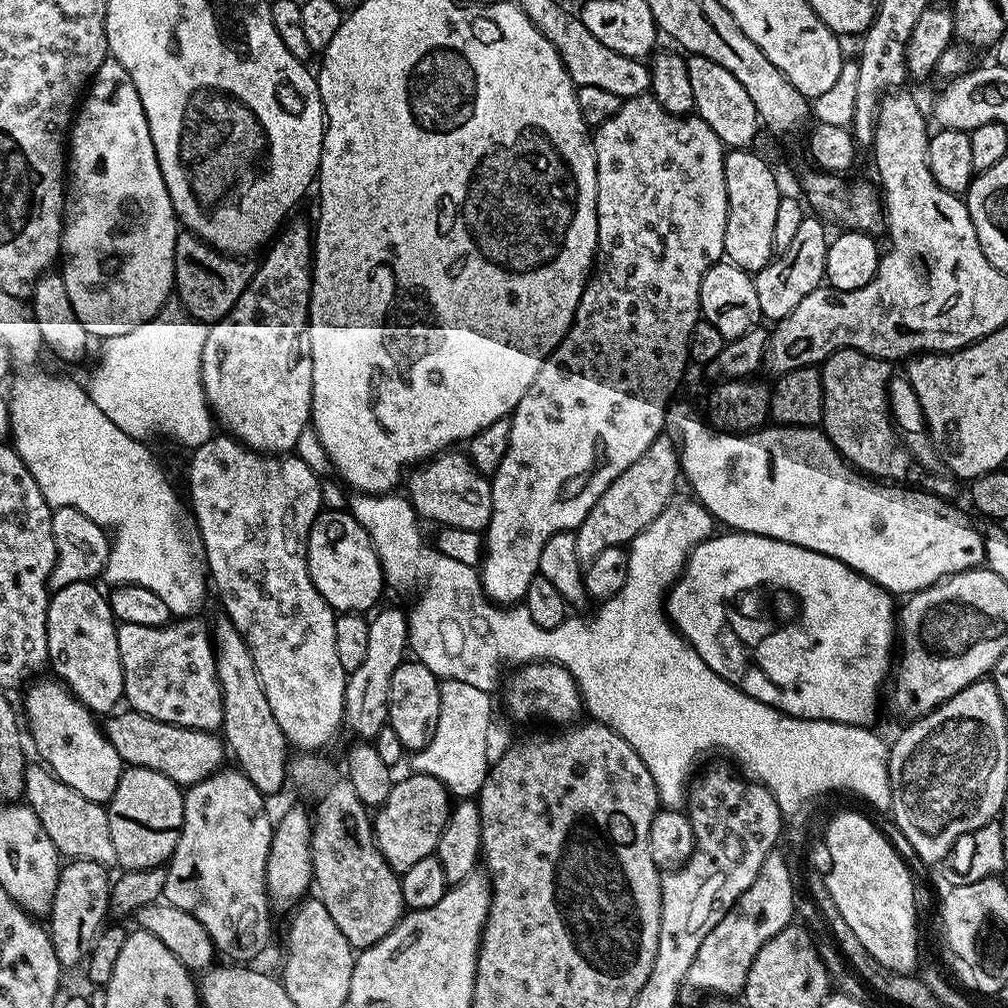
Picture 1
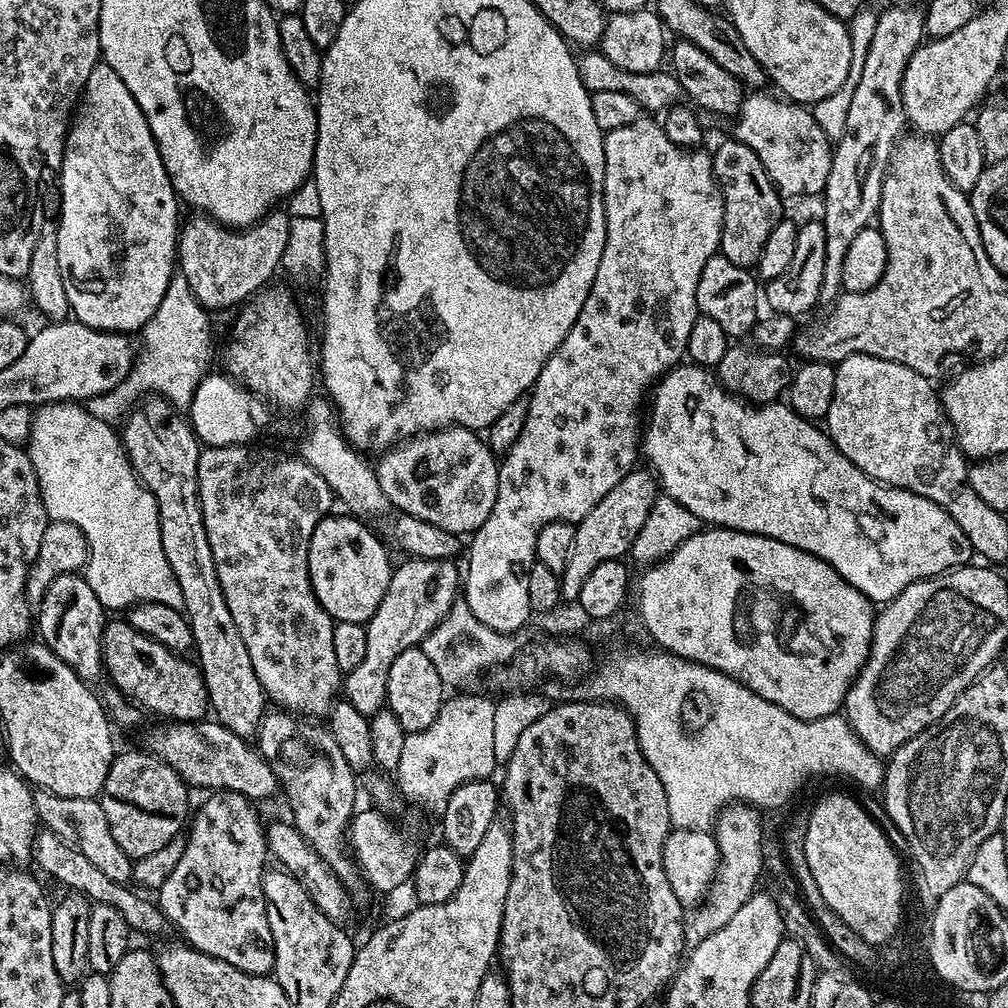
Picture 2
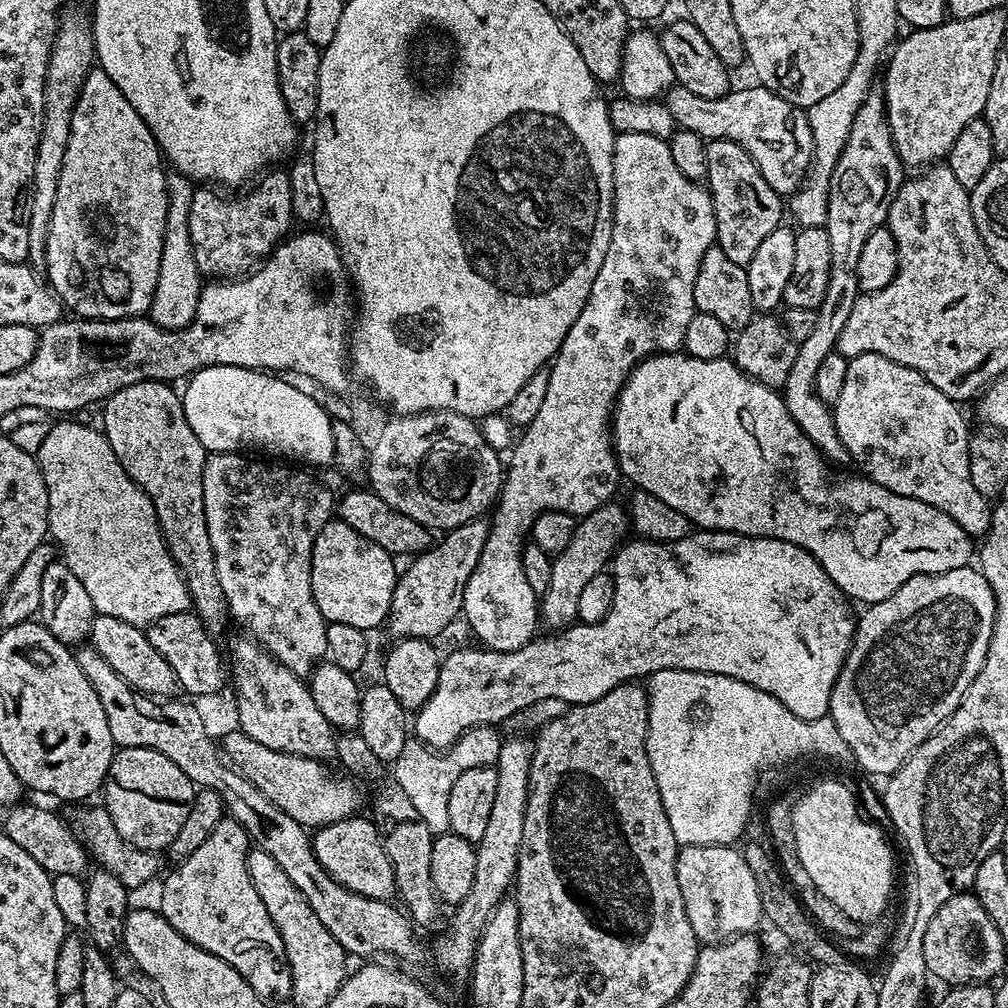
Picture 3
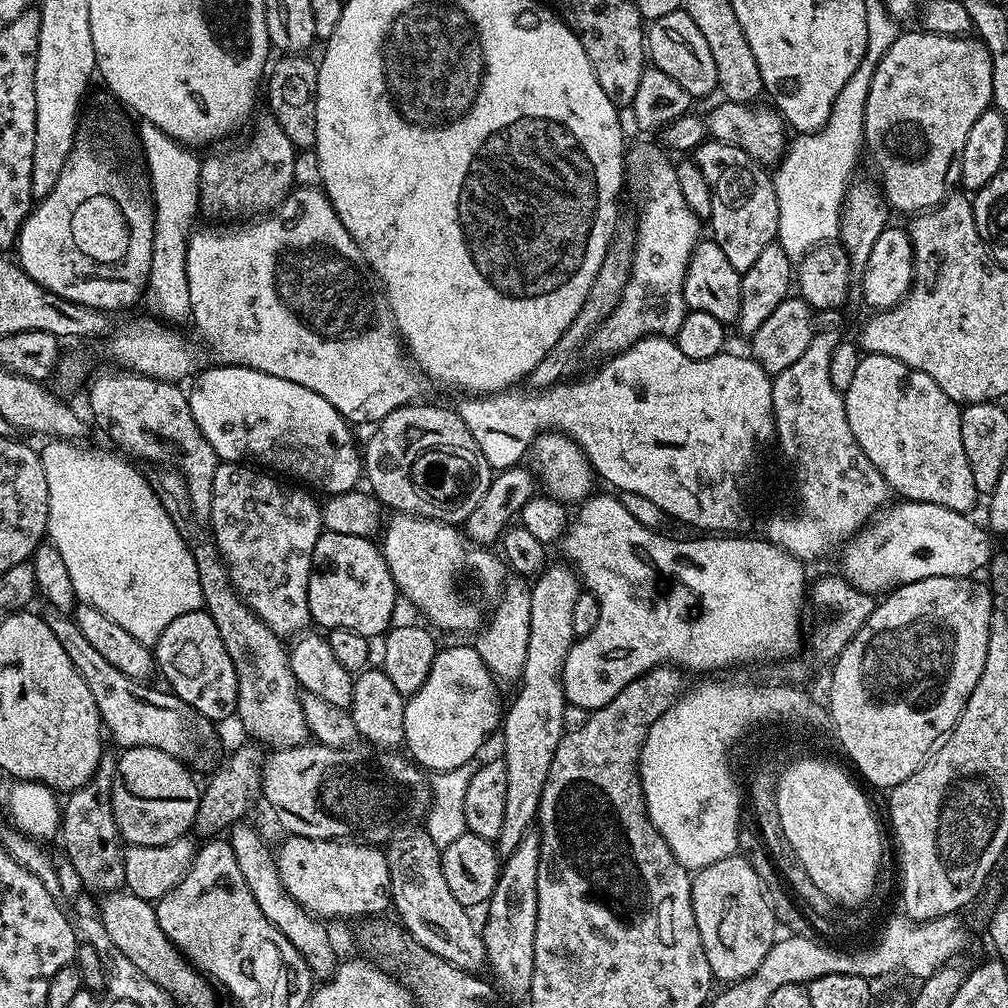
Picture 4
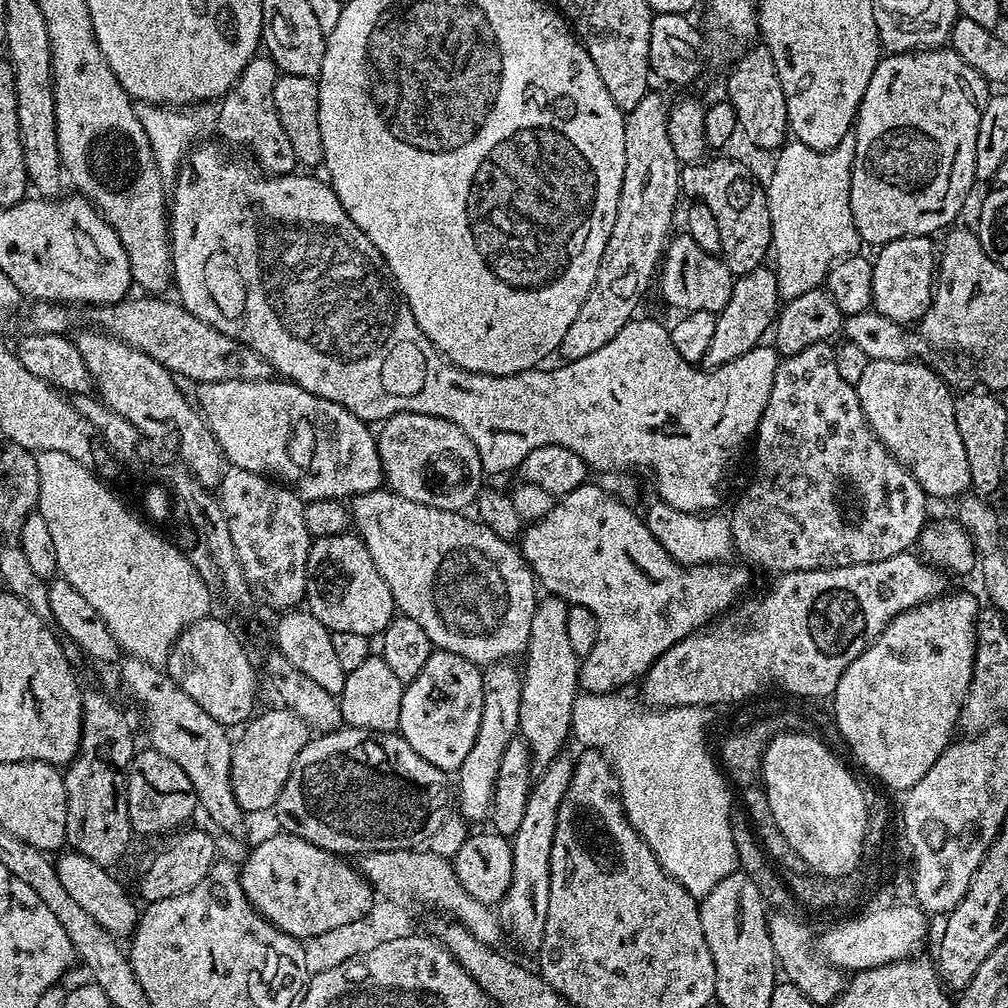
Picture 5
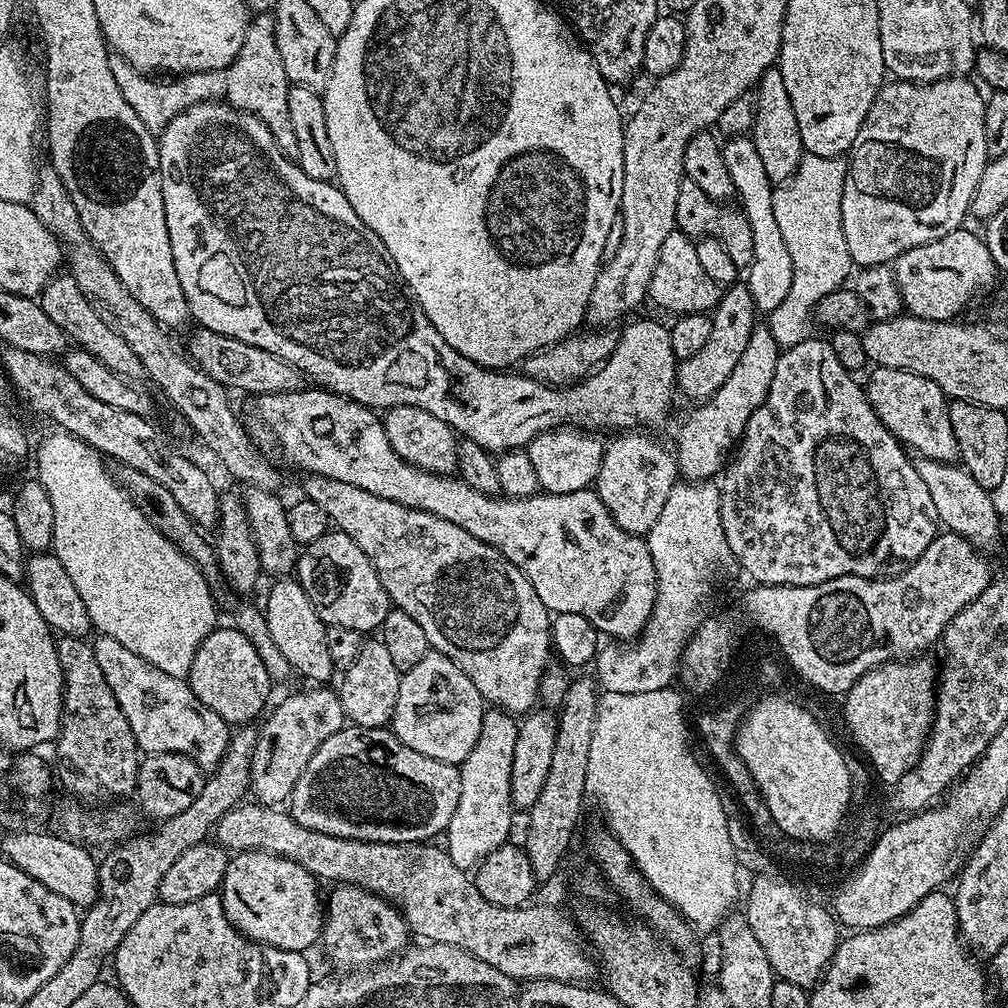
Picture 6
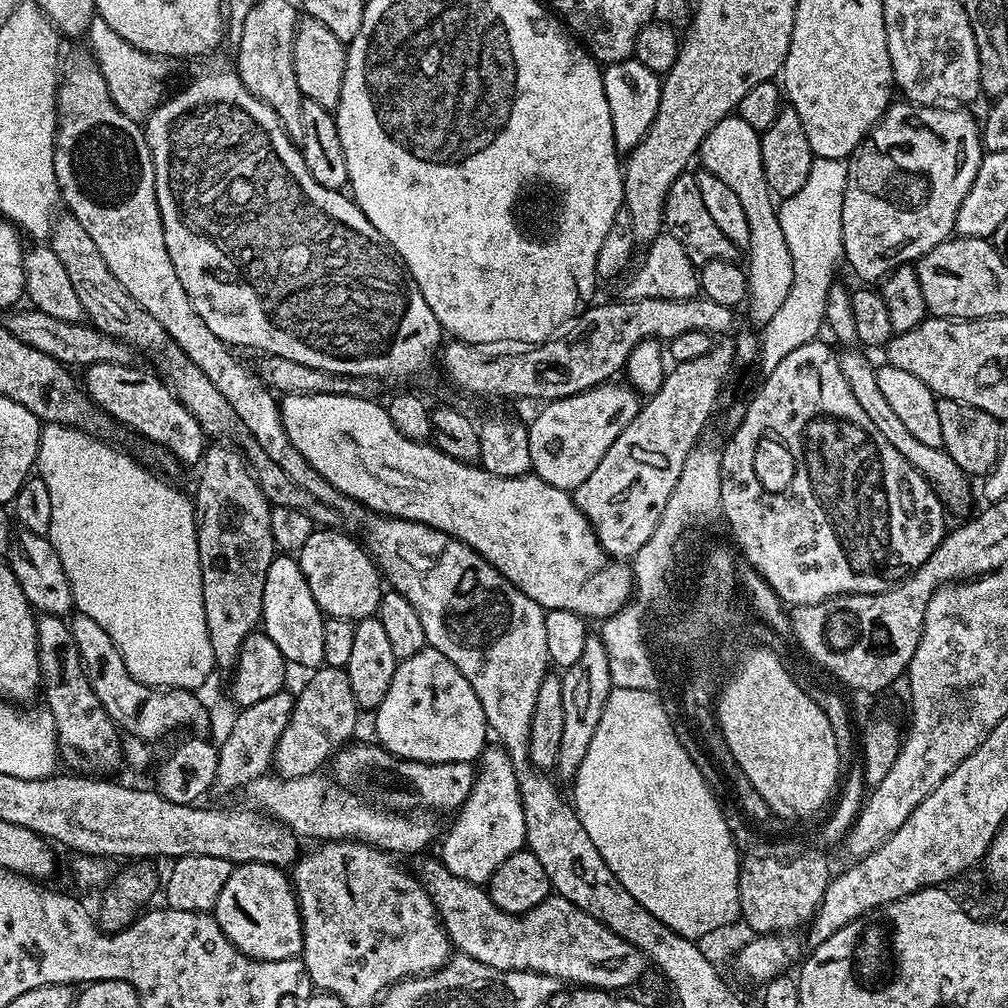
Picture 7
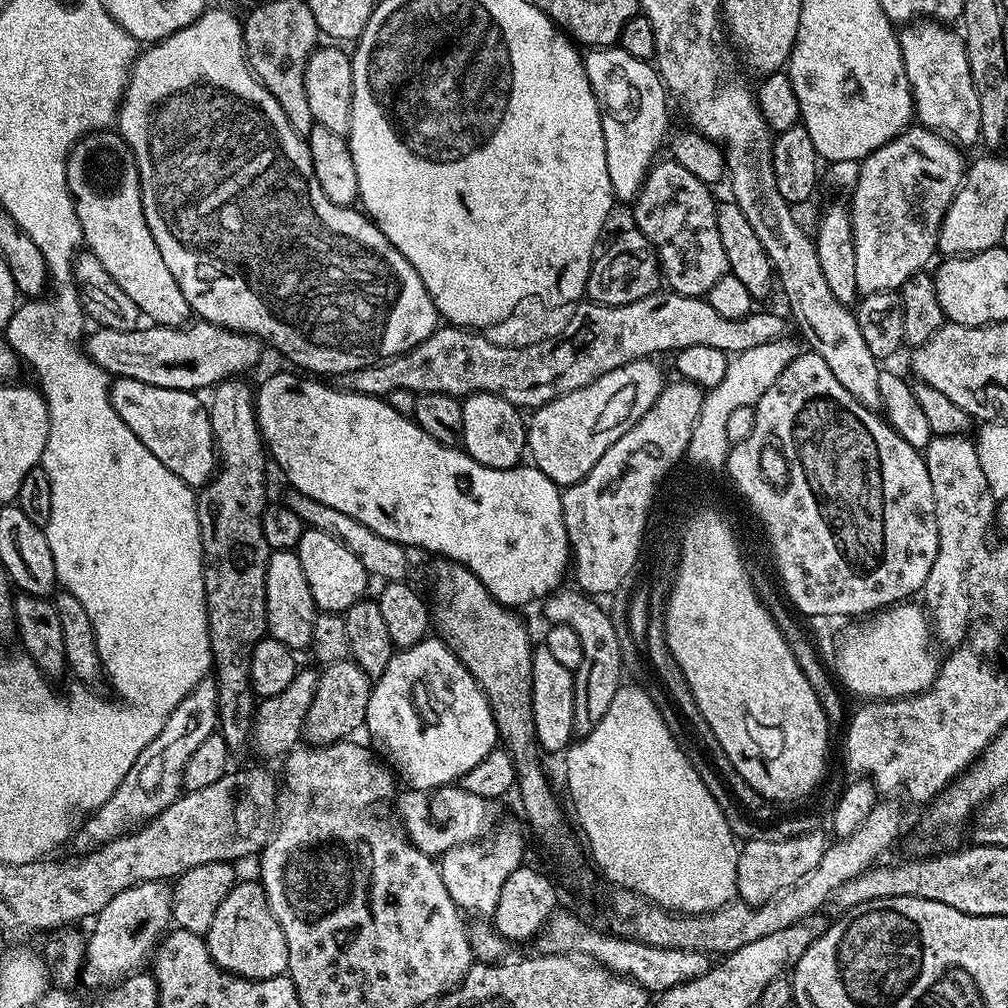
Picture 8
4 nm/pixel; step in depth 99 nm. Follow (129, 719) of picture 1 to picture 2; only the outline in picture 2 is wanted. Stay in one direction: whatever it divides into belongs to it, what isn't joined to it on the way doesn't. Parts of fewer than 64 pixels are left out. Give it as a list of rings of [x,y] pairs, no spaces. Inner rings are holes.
[[[205,718],[199,722],[176,722],[170,728],[152,728],[144,736],[143,747],[162,762],[166,762],[183,778],[185,784],[207,790],[223,790],[226,792],[240,792],[253,802],[260,802],[263,796],[272,796],[278,792],[278,781],[272,768],[264,761],[263,756],[255,747],[252,748],[247,739],[234,730],[222,726],[215,719]]]

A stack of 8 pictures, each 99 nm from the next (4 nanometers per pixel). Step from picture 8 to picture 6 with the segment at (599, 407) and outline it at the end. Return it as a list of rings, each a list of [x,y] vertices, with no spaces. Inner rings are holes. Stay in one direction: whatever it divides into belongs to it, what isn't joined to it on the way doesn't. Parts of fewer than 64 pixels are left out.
[[[565,426],[538,434],[538,438],[528,444],[528,457],[530,462],[534,462],[534,474],[538,474],[538,482],[545,493],[570,494],[595,485],[606,447],[605,441],[600,441],[596,436],[599,435],[592,430]]]

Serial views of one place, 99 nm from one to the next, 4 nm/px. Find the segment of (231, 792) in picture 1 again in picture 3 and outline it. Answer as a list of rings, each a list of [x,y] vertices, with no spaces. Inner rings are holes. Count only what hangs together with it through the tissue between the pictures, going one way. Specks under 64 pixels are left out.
[[[231,818],[220,820],[209,837],[192,854],[182,860],[180,869],[173,876],[165,875],[164,893],[160,896],[158,911],[160,915],[178,930],[194,946],[222,958],[259,994],[260,999],[269,1002],[287,1001],[292,994],[292,971],[286,958],[286,950],[266,906],[262,906],[262,898],[258,898],[258,890],[254,890],[254,882],[250,882],[248,873],[248,853],[250,841],[248,832],[240,823]]]

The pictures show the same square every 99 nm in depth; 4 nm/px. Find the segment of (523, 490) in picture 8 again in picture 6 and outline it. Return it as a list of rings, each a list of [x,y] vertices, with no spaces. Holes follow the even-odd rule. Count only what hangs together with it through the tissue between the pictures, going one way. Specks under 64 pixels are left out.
[[[306,386],[294,394],[259,397],[258,404],[261,418],[272,427],[285,454],[294,463],[301,464],[305,473],[338,478],[338,482],[350,482],[350,486],[378,494],[378,498],[390,498],[390,502],[446,518],[446,522],[470,530],[474,538],[494,546],[494,550],[518,566],[518,570],[526,574],[530,586],[534,586],[536,593],[545,597],[556,612],[582,614],[582,618],[590,618],[597,632],[620,642],[631,642],[640,635],[656,600],[656,571],[648,541],[622,530],[592,488],[574,490],[570,494],[537,494],[517,500],[478,494],[478,490],[455,475],[439,476],[398,458],[394,446],[390,446],[390,438],[386,438],[383,419],[373,409],[356,404],[347,396],[337,396],[319,386]]]

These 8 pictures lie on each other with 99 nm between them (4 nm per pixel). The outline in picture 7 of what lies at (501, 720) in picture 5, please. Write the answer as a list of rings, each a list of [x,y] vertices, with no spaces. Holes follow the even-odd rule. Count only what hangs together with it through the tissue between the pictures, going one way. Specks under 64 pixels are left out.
[[[502,746],[485,747],[478,757],[478,771],[476,782],[466,802],[455,813],[456,825],[444,836],[444,845],[438,851],[439,859],[443,860],[446,870],[458,878],[462,878],[471,884],[487,885],[488,879],[510,858],[515,852],[521,851],[526,844],[526,818],[522,810],[522,794],[518,786],[516,771],[512,765],[512,759],[508,757],[508,751]]]

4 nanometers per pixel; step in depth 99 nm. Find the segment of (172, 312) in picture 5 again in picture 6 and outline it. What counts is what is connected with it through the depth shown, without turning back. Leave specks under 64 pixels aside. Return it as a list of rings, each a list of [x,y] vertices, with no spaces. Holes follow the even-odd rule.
[[[197,327],[196,337],[189,342],[187,351],[202,371],[223,388],[249,392],[253,398],[273,396],[274,394],[294,394],[306,387],[306,377],[298,366],[290,366],[278,354],[262,350],[262,346],[250,346],[250,342],[238,342],[226,334],[218,334],[209,328]]]

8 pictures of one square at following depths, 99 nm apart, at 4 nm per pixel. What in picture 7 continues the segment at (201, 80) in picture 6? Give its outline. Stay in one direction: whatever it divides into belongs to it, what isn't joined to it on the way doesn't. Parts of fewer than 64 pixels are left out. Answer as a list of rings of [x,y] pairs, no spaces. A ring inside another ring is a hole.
[[[99,18],[93,19],[92,25],[88,27],[87,40],[92,47],[90,55],[100,65],[102,78],[106,80],[106,90],[110,90],[114,106],[118,106],[126,118],[137,122],[147,121],[148,115],[162,103],[169,91],[168,79],[172,76],[173,61],[167,56],[155,56],[146,50],[138,50],[138,46],[130,46],[126,38],[110,30],[110,26],[106,26],[106,22]]]

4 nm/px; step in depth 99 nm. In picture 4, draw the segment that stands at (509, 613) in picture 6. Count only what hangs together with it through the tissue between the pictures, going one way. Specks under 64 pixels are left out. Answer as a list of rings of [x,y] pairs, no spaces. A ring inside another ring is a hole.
[[[396,514],[391,518],[393,520],[389,524],[387,521],[383,525],[384,540],[379,541],[379,546],[386,558],[386,566],[396,583],[397,593],[403,599],[405,596],[425,616],[423,619],[433,629],[441,628],[444,632],[479,633],[500,600],[506,581],[509,579],[507,576],[510,576],[503,559],[491,547],[469,540],[457,525],[403,514]]]

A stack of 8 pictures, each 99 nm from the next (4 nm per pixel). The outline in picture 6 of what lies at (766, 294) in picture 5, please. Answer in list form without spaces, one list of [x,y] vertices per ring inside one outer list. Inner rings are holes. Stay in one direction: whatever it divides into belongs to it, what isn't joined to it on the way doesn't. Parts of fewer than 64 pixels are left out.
[[[736,282],[723,289],[720,300],[710,313],[710,338],[702,345],[702,350],[698,350],[698,354],[677,363],[674,384],[679,395],[681,392],[682,395],[689,396],[692,402],[703,402],[720,389],[722,382],[730,378],[734,366],[738,366],[742,353],[750,342],[750,334],[758,326],[756,312],[758,305],[754,302],[747,283]]]

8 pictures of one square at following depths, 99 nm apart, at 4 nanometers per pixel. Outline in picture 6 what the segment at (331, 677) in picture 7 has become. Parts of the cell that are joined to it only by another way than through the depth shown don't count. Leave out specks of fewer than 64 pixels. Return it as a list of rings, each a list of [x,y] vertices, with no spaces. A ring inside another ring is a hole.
[[[312,686],[310,690],[296,692],[286,697],[276,708],[271,709],[272,714],[267,718],[263,726],[259,727],[256,744],[254,748],[254,758],[251,759],[251,782],[249,791],[251,797],[264,807],[279,807],[291,797],[294,783],[298,782],[306,764],[314,756],[318,746],[330,738],[331,734],[336,734],[338,730],[345,727],[347,716],[342,710],[339,693],[328,686]]]

